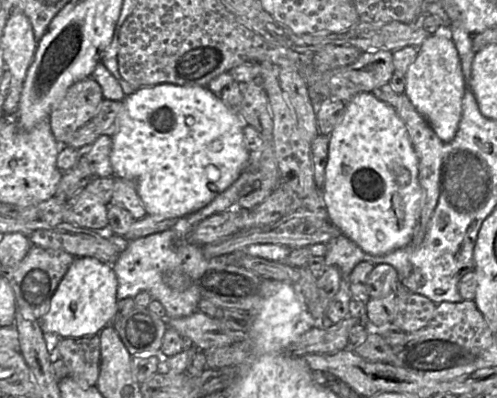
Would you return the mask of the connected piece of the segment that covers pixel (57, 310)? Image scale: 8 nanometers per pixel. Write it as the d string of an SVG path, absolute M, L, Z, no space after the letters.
M76 257L59 283L48 312L41 318L44 333L60 338L99 334L116 315L117 288L112 265L93 257Z

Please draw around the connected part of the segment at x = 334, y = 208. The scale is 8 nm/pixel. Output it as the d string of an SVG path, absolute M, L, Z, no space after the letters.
M372 92L356 94L347 102L342 119L329 136L328 162L321 198L330 218L342 234L364 252L384 255L412 241L421 197L418 158L396 109L376 98Z

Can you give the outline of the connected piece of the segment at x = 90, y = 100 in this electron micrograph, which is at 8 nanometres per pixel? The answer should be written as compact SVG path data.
M92 77L72 85L49 116L57 143L66 145L80 127L94 118L103 99L101 86Z

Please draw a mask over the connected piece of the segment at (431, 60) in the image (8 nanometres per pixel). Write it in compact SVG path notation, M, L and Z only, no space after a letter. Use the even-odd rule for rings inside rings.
M440 25L434 34L421 43L415 60L405 73L406 96L444 143L450 142L456 135L465 91L461 62L447 28Z

